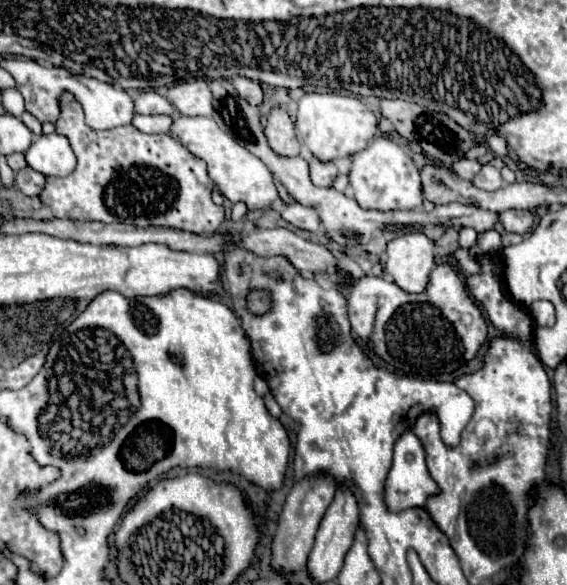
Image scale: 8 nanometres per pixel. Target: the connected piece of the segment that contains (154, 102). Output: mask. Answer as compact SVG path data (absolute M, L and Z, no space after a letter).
M153 89L133 93L133 101L135 101L135 113L141 113L141 115L157 115L157 113L173 115L175 111L173 105Z

